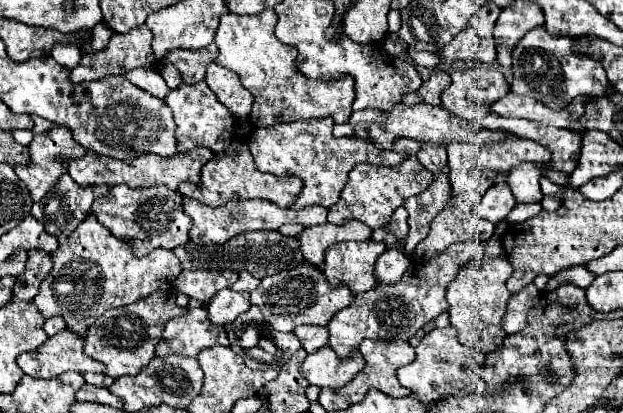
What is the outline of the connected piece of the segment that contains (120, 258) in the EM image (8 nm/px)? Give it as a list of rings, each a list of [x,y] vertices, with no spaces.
[[[88,216],[72,236],[60,238],[60,246],[58,252],[54,252],[52,262],[54,268],[42,280],[40,292],[34,296],[34,304],[44,318],[62,316],[68,330],[80,336],[84,336],[86,328],[90,328],[90,324],[110,308],[126,306],[156,290],[172,292],[174,280],[182,272],[180,260],[174,252],[164,248],[150,252],[150,256],[136,258],[130,252],[130,244],[114,240],[114,236],[110,236],[94,216]]]

